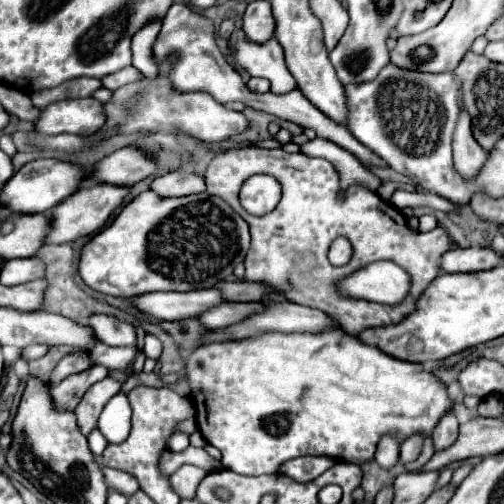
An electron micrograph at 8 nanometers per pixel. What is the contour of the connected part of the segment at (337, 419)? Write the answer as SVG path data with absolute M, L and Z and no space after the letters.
M326 327L320 333L280 333L280 331L268 331L268 333L260 333L256 337L248 337L236 343L212 343L206 347L198 347L190 353L188 357L188 365L186 365L186 379L190 383L190 399L196 405L196 421L198 421L198 429L204 435L204 439L214 445L216 449L220 449L222 453L222 467L240 473L240 475L264 475L264 473L276 473L276 469L294 457L302 457L302 455L326 455L332 459L342 459L346 463L368 463L374 459L374 451L378 441L384 435L394 437L398 443L402 443L406 437L410 435L424 435L428 437L434 427L438 425L438 419L442 419L442 415L450 413L454 409L454 401L450 399L446 385L432 373L428 371L422 363L408 363L402 359L392 359L390 355L382 353L378 347L374 345L366 345L362 343L358 337L348 335L340 329L334 327Z

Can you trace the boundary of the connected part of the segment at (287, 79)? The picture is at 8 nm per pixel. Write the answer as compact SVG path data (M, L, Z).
M272 37L266 43L254 43L250 39L242 39L230 43L232 57L236 65L240 65L252 77L264 77L272 83L272 93L288 93L296 87L296 79L290 75L282 47Z

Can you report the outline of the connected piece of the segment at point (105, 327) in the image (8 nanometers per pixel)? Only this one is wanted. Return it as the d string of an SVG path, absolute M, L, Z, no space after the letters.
M92 315L88 323L90 327L94 327L98 339L102 339L102 343L106 345L116 345L116 347L136 345L136 333L130 323L124 323L108 315Z

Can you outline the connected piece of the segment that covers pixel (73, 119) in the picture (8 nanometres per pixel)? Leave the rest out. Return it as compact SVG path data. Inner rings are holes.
M68 99L52 103L42 109L40 119L34 123L38 131L46 135L58 133L74 133L74 135L92 135L102 129L106 123L104 105L94 99Z

